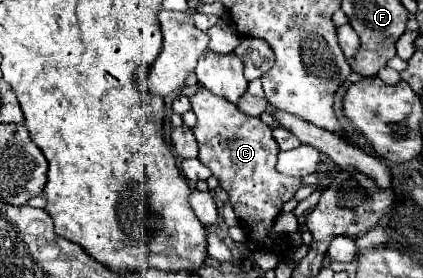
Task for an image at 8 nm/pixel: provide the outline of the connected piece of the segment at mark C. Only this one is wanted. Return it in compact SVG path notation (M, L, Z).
M205 88L191 98L191 106L197 114L193 132L199 142L199 160L211 168L211 172L219 178L219 186L227 190L229 202L239 222L245 224L249 238L257 246L287 258L291 254L289 240L279 234L271 236L271 228L281 214L283 204L295 196L303 182L301 178L289 178L275 170L279 146L271 134L271 128L261 118L249 118L247 114L241 114L237 106L213 96Z

